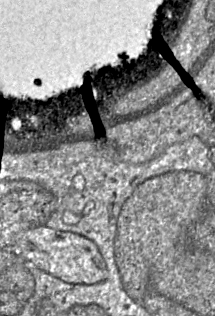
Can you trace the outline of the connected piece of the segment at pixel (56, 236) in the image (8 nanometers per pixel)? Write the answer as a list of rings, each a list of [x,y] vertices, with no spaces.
[[[45,225],[32,228],[23,235],[22,258],[29,266],[66,283],[93,285],[108,277],[106,263],[93,241],[79,234],[55,230]]]

